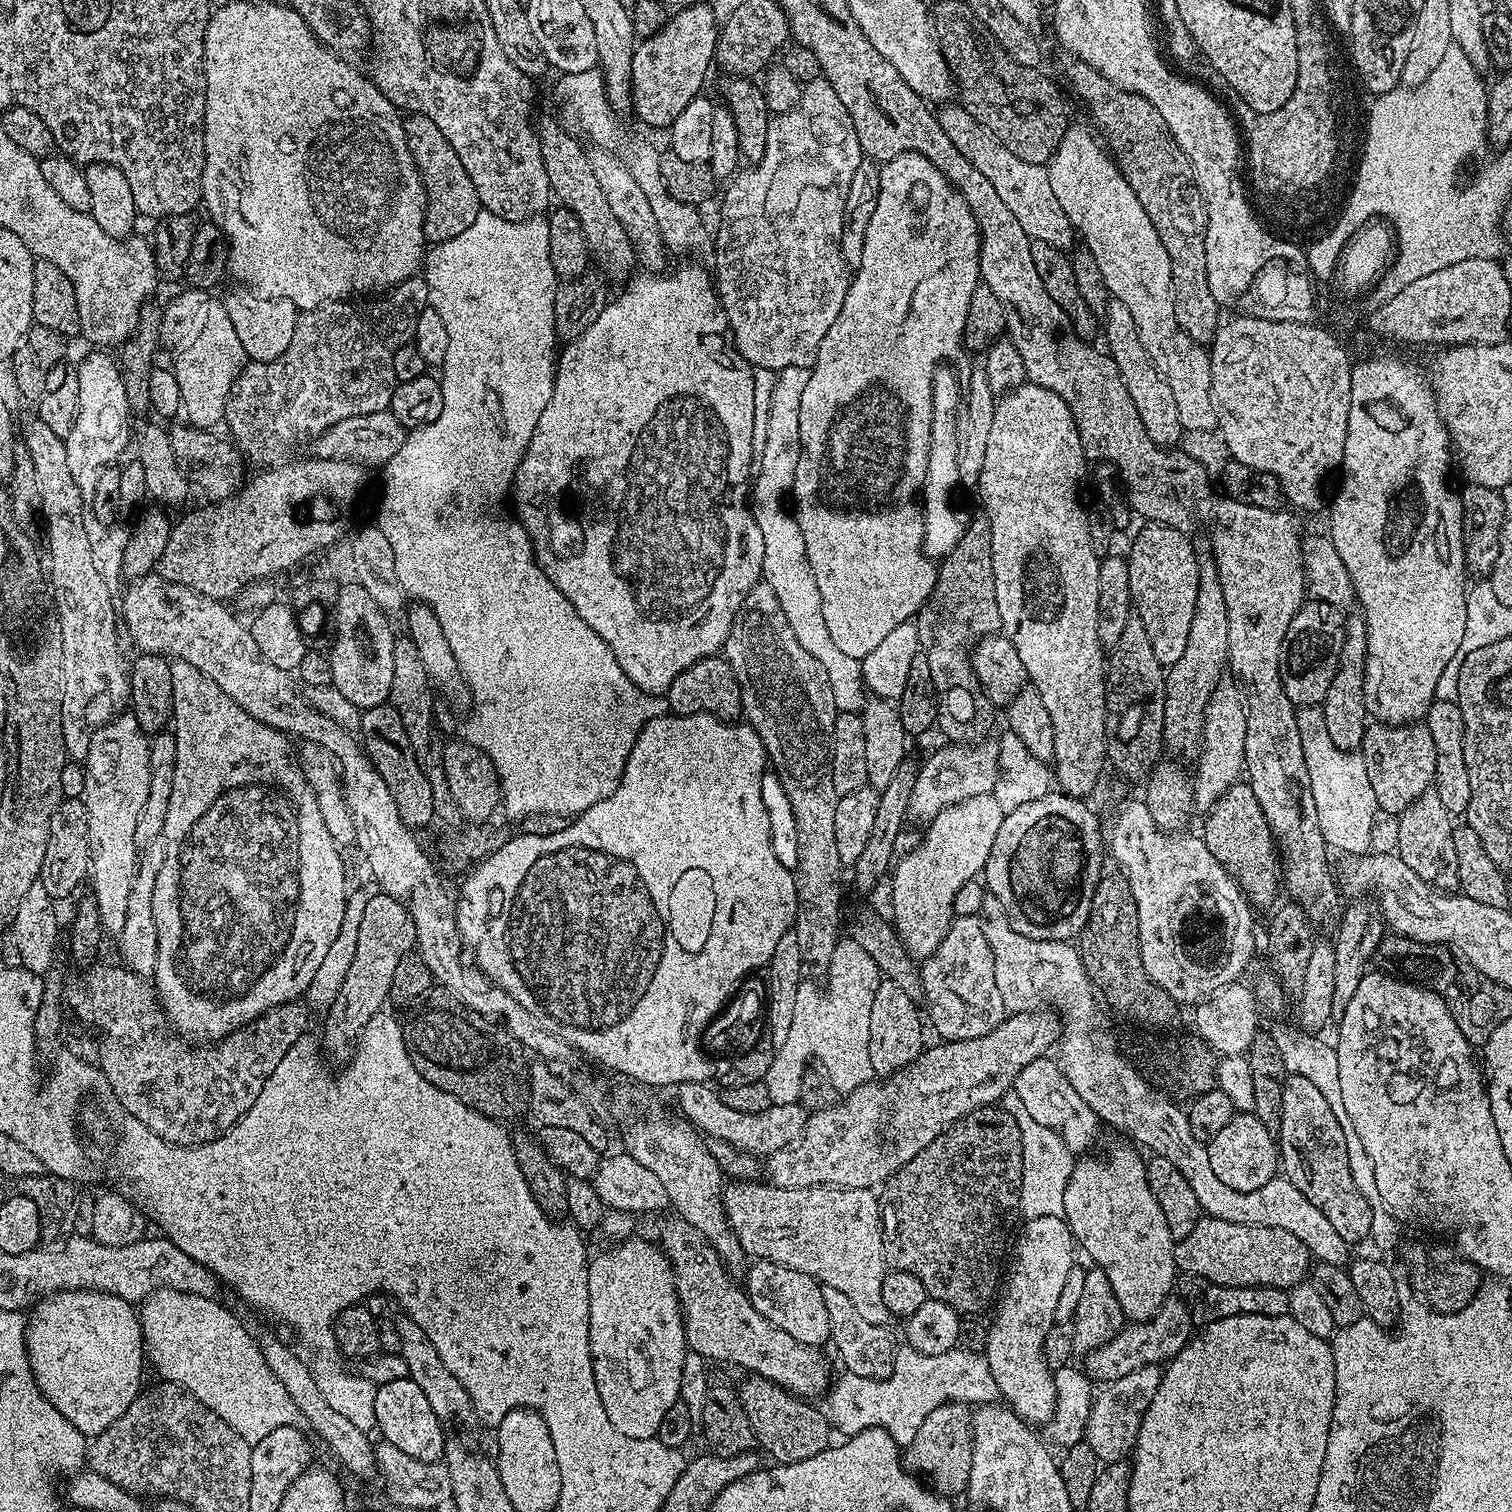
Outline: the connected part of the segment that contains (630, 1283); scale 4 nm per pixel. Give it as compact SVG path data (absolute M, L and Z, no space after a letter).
M628 1238L623 1241L621 1248L612 1248L601 1256L593 1255L588 1265L588 1293L590 1294L590 1354L594 1382L598 1386L598 1398L602 1398L602 1406L606 1406L606 1418L610 1418L614 1430L618 1434L626 1434L626 1438L635 1440L651 1440L656 1435L658 1426L662 1426L662 1418L670 1406L680 1400L680 1383L682 1382L682 1362L690 1351L688 1339L684 1336L684 1317L680 1310L680 1295L676 1292L676 1276L672 1273L672 1263L655 1243L648 1240Z

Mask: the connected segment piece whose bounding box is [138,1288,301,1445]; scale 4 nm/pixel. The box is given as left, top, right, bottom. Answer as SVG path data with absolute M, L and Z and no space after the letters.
M159 1288L139 1305L138 1315L151 1367L153 1364L164 1375L161 1377L167 1383L183 1388L191 1396L198 1398L198 1402L214 1410L214 1414L218 1414L218 1418L238 1430L238 1434L242 1434L248 1444L262 1442L262 1438L278 1430L278 1426L290 1426L301 1419L298 1406L294 1406L290 1394L286 1394L286 1386L278 1382L274 1370L270 1370L266 1358L262 1358L260 1347L248 1332L247 1323L243 1319L240 1321L234 1313L227 1312L220 1302L193 1292Z

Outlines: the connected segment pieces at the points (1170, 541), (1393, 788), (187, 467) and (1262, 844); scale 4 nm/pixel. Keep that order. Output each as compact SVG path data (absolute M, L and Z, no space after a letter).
M1149 523L1144 529L1139 532L1131 541L1132 553L1127 553L1128 569L1130 570L1130 594L1132 595L1132 607L1135 615L1139 616L1140 621L1146 626L1146 634L1150 638L1150 646L1154 648L1154 658L1158 658L1158 662L1165 666L1170 666L1174 662L1178 662L1178 658L1182 658L1182 654L1186 650L1186 638L1190 635L1190 622L1194 619L1194 606L1198 602L1198 552L1192 549L1192 544L1185 533L1167 528L1164 524Z
M1373 723L1364 730L1364 740L1360 743L1359 754L1366 762L1366 775L1370 777L1370 787L1374 789L1376 807L1391 818L1399 817L1422 794L1426 794L1436 782L1436 755L1434 754L1434 737L1430 735L1427 723L1415 724L1382 724Z
M181 422L175 429L169 431L170 447L174 450L174 462L182 470L189 485L193 489L201 488L212 502L229 500L235 492L240 491L245 483L244 460L241 449L230 443L227 439L219 440L215 431L197 428L187 422Z
M1247 782L1232 784L1230 790L1226 790L1226 794L1222 794L1216 799L1216 803L1207 809L1205 816L1208 817L1204 820L1202 839L1210 854L1214 854L1216 861L1232 875L1232 879L1236 881L1253 909L1271 909L1277 903L1276 895L1282 892L1282 874L1278 869L1278 850L1274 845L1272 831L1266 822L1266 814L1262 814L1262 806L1258 806L1258 798L1254 798L1252 785Z

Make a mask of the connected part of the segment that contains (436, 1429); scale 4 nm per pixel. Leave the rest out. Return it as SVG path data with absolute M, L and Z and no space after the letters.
M398 1378L398 1382L386 1382L376 1389L374 1398L376 1428L382 1434L383 1442L396 1446L411 1458L418 1458L424 1463L438 1463L444 1458L445 1425L434 1414L426 1394L418 1387L418 1382L408 1378Z

